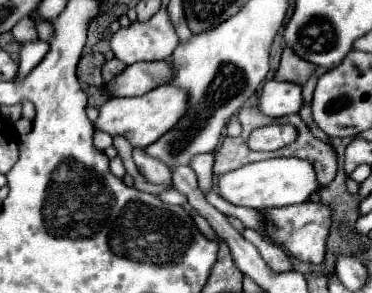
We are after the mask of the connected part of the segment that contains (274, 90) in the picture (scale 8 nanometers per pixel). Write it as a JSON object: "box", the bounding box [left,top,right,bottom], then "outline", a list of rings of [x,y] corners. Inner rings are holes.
{"box":[258,80,302,118],"outline":[[[268,80],[260,92],[258,108],[268,118],[298,114],[302,108],[302,86],[296,86],[292,82]]]}

